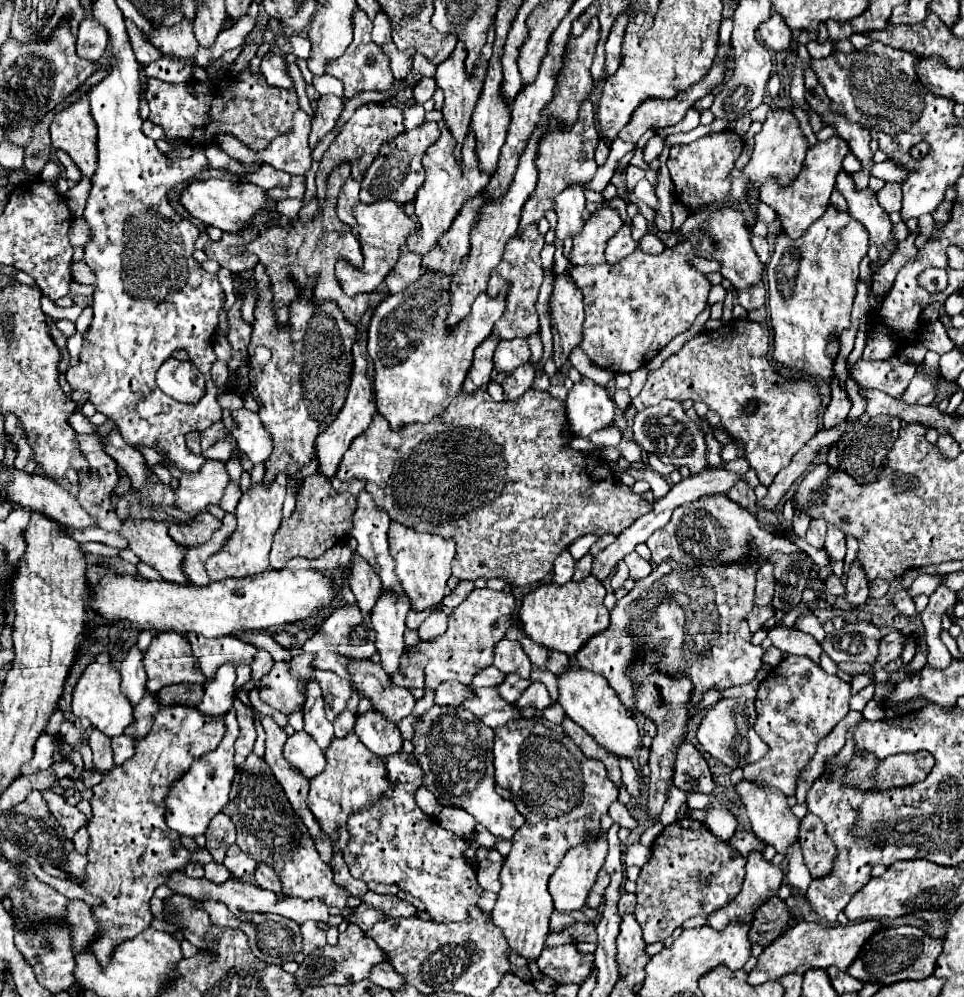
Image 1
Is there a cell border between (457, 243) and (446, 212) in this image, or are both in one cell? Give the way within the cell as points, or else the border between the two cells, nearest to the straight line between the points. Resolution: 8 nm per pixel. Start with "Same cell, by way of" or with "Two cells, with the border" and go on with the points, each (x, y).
Two cells, with the border (422, 256), (440, 246), (439, 241), (449, 232), (453, 221), (462, 212), (462, 208), (471, 199), (482, 194)

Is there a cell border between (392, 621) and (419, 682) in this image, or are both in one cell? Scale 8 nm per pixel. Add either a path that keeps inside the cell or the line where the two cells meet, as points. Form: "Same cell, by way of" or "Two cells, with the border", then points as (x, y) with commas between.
Two cells, with the border (391, 676), (394, 676), (395, 673), (399, 672), (399, 667), (402, 665), (402, 656), (403, 653), (405, 653), (405, 649), (407, 649), (407, 647)

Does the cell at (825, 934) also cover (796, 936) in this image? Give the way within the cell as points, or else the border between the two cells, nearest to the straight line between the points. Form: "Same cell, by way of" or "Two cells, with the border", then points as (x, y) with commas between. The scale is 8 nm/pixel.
Same cell, by way of (795, 939)

